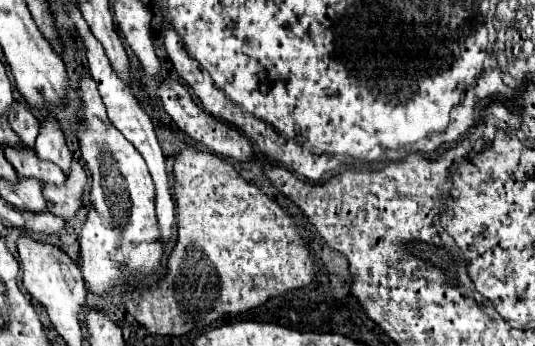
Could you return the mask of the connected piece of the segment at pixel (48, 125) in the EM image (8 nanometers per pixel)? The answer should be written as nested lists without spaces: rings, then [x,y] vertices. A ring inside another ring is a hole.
[[[48,114],[40,120],[40,132],[36,138],[36,154],[42,160],[50,160],[56,166],[62,168],[64,174],[70,172],[70,162],[72,162],[72,152],[66,146],[64,132],[56,120],[54,114]]]

